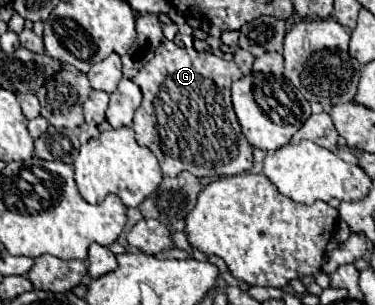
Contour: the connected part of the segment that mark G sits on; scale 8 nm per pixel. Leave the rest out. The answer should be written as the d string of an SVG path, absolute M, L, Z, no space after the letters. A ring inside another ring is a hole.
M174 41L160 43L154 59L146 63L132 81L142 89L142 105L134 115L136 141L148 147L160 161L160 169L166 177L176 177L182 171L190 171L196 177L232 177L252 169L252 145L244 137L236 113L232 109L230 85L240 79L242 73L234 61L220 59L208 51L196 51L194 47L178 47Z

